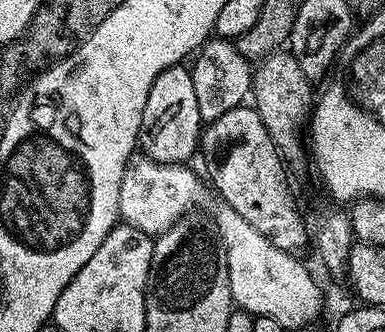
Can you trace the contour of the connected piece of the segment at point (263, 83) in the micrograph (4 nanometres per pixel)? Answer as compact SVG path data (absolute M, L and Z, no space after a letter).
M289 50L274 52L253 65L252 107L260 114L272 142L287 161L298 160L302 156L298 149L298 127L301 124L303 127L312 111L314 96L312 92L310 94L310 87L310 77L300 70L300 62L296 62Z

